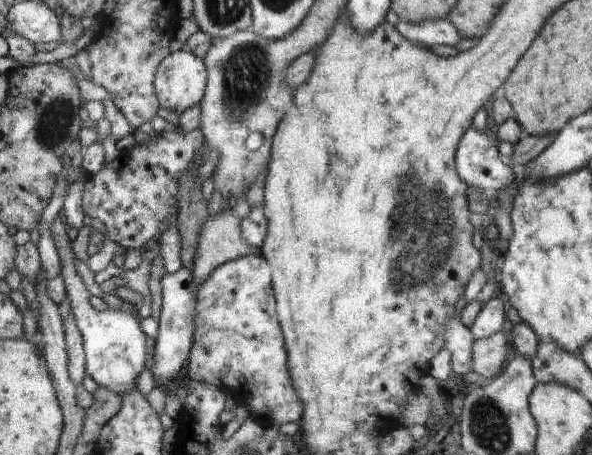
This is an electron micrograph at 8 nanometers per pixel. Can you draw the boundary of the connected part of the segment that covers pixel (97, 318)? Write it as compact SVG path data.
M60 215L52 223L52 237L61 263L61 276L64 279L68 299L71 299L71 310L76 320L76 327L80 330L85 353L85 368L90 376L100 387L110 389L112 393L124 397L132 389L136 389L136 381L142 371L146 369L146 360L150 354L146 351L146 334L140 328L139 315L134 315L130 310L106 309L98 311L90 304L91 293L78 276L74 265L72 241L68 238L68 227L60 219Z

